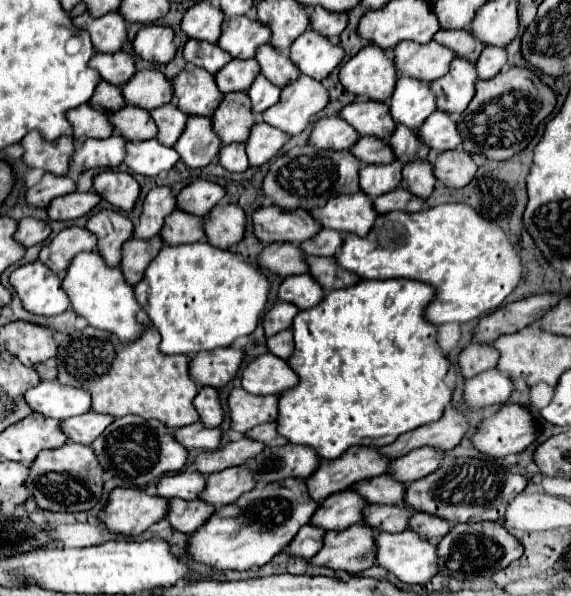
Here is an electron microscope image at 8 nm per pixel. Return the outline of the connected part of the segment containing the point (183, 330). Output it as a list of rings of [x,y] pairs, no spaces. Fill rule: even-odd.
[[[198,241],[192,245],[178,245],[178,247],[164,245],[160,253],[152,259],[148,269],[144,271],[142,281],[134,285],[134,295],[136,301],[142,305],[142,309],[146,311],[150,323],[162,335],[160,353],[192,357],[200,351],[230,347],[234,339],[242,335],[250,335],[264,315],[268,289],[270,283],[256,265],[246,263],[242,257],[238,257],[232,251],[224,251],[212,247],[206,241]]]

